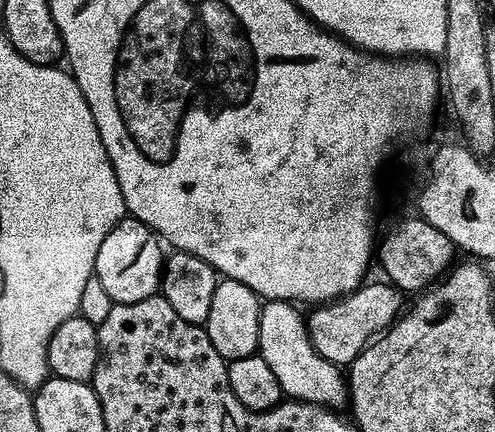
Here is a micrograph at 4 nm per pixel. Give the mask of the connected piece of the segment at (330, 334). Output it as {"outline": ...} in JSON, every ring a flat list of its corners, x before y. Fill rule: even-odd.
{"outline":[[365,282,353,292,339,296,337,300,315,305,311,309,312,313,307,313,306,323,310,342,314,342,314,350,318,350,322,358,341,366,351,365,375,337,388,331,388,327,401,315,405,304,405,293,395,285,389,282]]}

